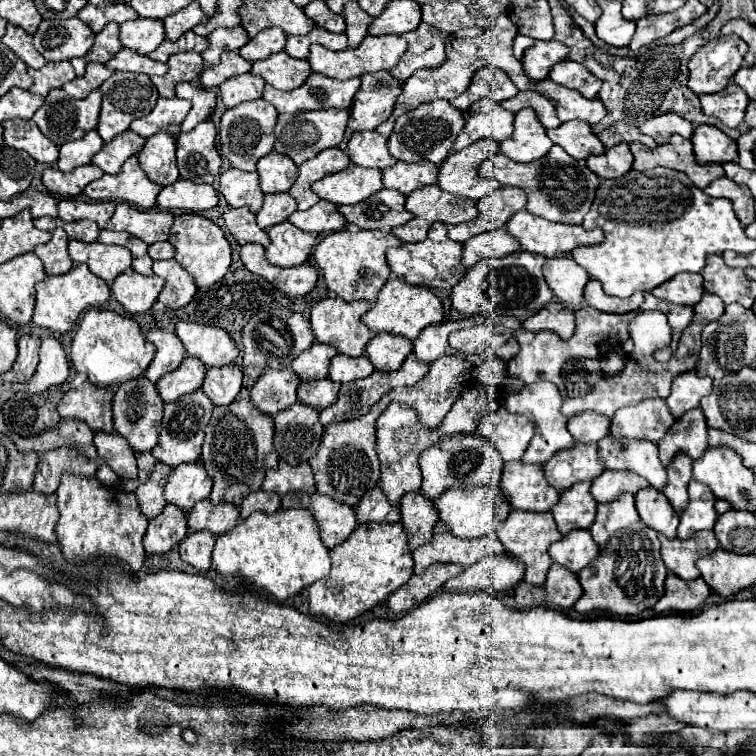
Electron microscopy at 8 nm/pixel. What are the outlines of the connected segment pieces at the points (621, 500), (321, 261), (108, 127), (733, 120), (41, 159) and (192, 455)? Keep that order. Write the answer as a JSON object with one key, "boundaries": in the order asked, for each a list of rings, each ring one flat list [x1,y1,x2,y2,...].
{"boundaries":[[[628,493,628,495,614,499,612,503,598,505,596,519,594,519,594,525,590,527,590,533,592,533,594,541,602,547,616,531,630,527,638,519,640,517,638,517,636,507,634,507,634,495]],[[336,231,326,235,314,251,314,259,318,267,322,269,324,283,326,287,342,297,344,301,368,301,370,305,376,303,378,291,384,287,384,283,390,277,390,269,386,265,386,249,390,247,400,247,402,243,392,235,392,233,382,233,382,231]],[[116,71,112,73,110,79,106,79,100,87,100,91,104,93,102,99,102,113,100,113,100,123,98,123,98,135,104,139,104,143,112,141,116,135,128,131,130,123,138,117,144,117,152,111,152,107,156,105,158,99,158,91,152,85,150,77,144,73,126,73,126,71]],[[730,83,724,91,718,91,712,95,700,95,700,103,702,103,704,115,718,117,728,127,738,127,744,121,744,113,750,99,740,87]],[[12,119,4,121,4,143,12,149,22,149,30,153,38,163,56,163,58,161,58,147,42,135,34,121]],[[200,389,196,393,180,397,174,403,168,403,164,407,160,443,154,447,152,455,158,461,162,461,162,463,166,463,170,467,176,467,180,463,196,463,196,461,200,461,200,447,202,447,202,441,204,441,204,429,206,429,206,425,210,421,212,409,214,409,212,401]]]}

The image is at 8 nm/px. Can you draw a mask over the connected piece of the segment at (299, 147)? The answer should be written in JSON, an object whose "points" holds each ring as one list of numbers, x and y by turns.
{"points":[[322,109,322,111,302,111,298,115,278,115,276,123,276,145,274,149,282,155,288,155,296,165,304,163,306,159,312,159,318,151,328,147,338,147,344,139,348,123,348,111,338,109]]}

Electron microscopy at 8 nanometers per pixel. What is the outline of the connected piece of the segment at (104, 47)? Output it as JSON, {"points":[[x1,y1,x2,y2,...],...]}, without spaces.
{"points":[[108,23,94,39,94,45,90,47,90,51,84,55,84,57,76,57,72,59,72,67,76,71,76,77,82,77,84,75,84,67,86,63,94,61,94,63,108,63,108,59,112,59,120,49,122,49,122,43,118,39,120,35,120,27,116,23]]}

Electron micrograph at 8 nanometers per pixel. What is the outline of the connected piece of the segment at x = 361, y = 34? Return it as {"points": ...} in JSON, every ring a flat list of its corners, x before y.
{"points":[[346,3,346,7,344,7,344,19,346,19,348,47,354,49,368,35,368,25,370,25,372,17,366,11,362,11,358,3]]}

